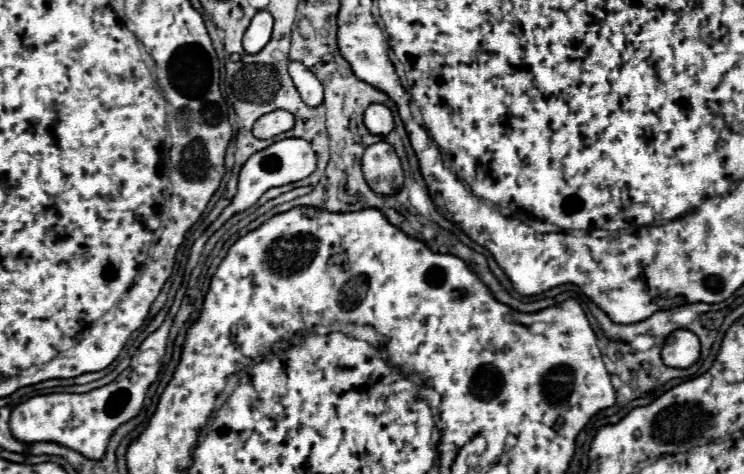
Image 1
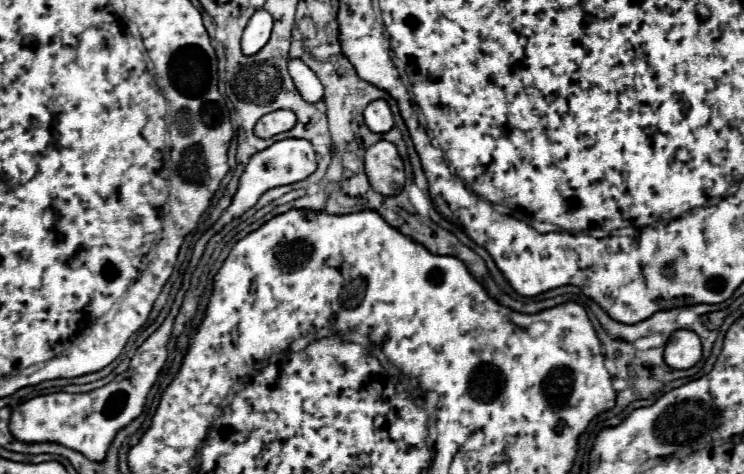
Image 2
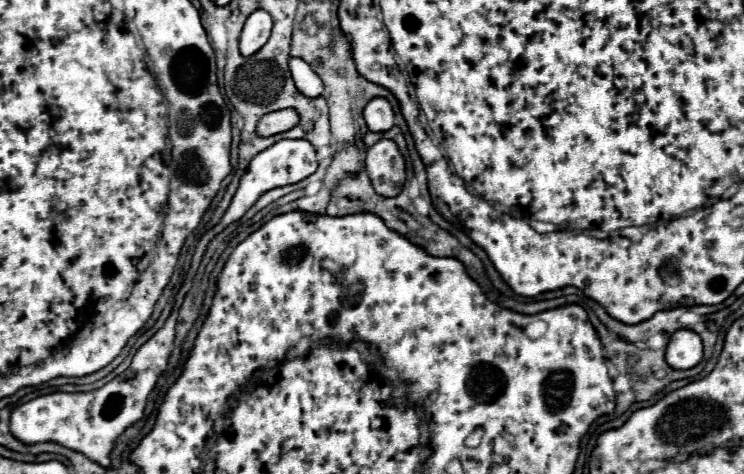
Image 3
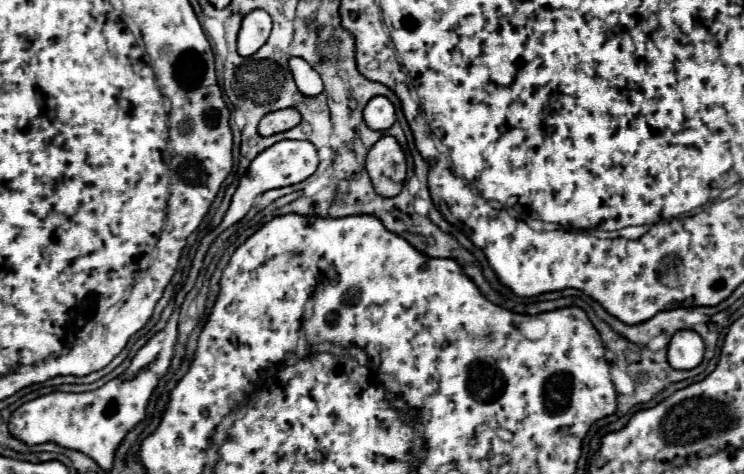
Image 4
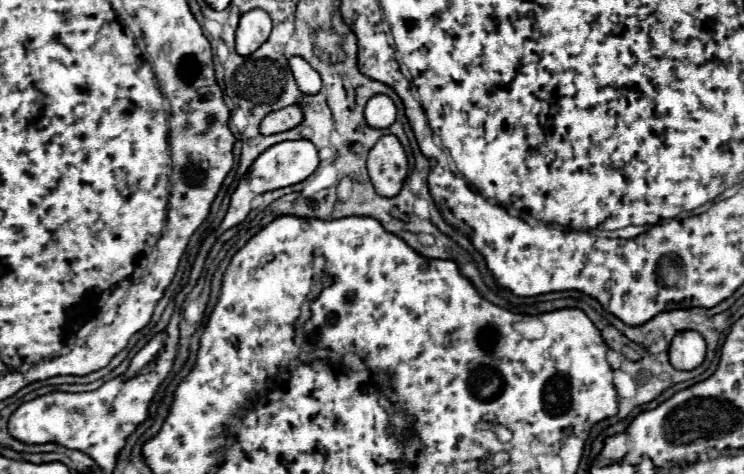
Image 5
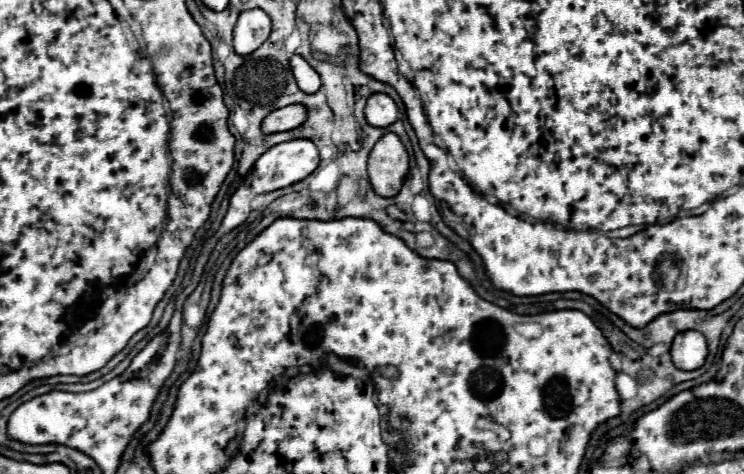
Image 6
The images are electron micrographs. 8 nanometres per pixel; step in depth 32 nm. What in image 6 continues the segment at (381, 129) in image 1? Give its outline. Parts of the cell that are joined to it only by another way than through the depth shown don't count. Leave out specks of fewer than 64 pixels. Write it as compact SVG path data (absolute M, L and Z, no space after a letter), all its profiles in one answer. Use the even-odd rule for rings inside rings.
M372 94L366 104L366 120L370 126L388 128L398 118L398 108L388 94Z

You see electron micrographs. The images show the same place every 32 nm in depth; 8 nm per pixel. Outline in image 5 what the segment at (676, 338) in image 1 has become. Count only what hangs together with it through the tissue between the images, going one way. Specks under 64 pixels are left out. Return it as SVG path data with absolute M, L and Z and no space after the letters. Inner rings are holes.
M684 330L678 332L672 338L668 356L670 356L670 364L676 370L694 370L702 364L706 354L706 342L702 342L702 336L694 330Z

